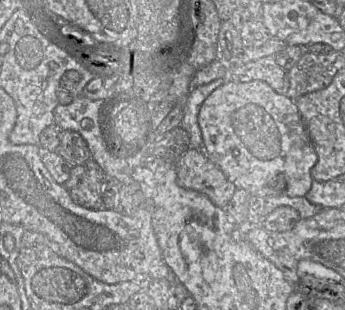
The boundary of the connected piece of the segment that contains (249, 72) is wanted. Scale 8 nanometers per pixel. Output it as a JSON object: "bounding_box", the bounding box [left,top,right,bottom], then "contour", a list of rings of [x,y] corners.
{"bounding_box":[230,56,289,95],"contour":[[[268,56],[251,61],[233,71],[230,81],[250,82],[261,80],[281,95],[289,91],[288,73],[275,60],[275,56]]]}

